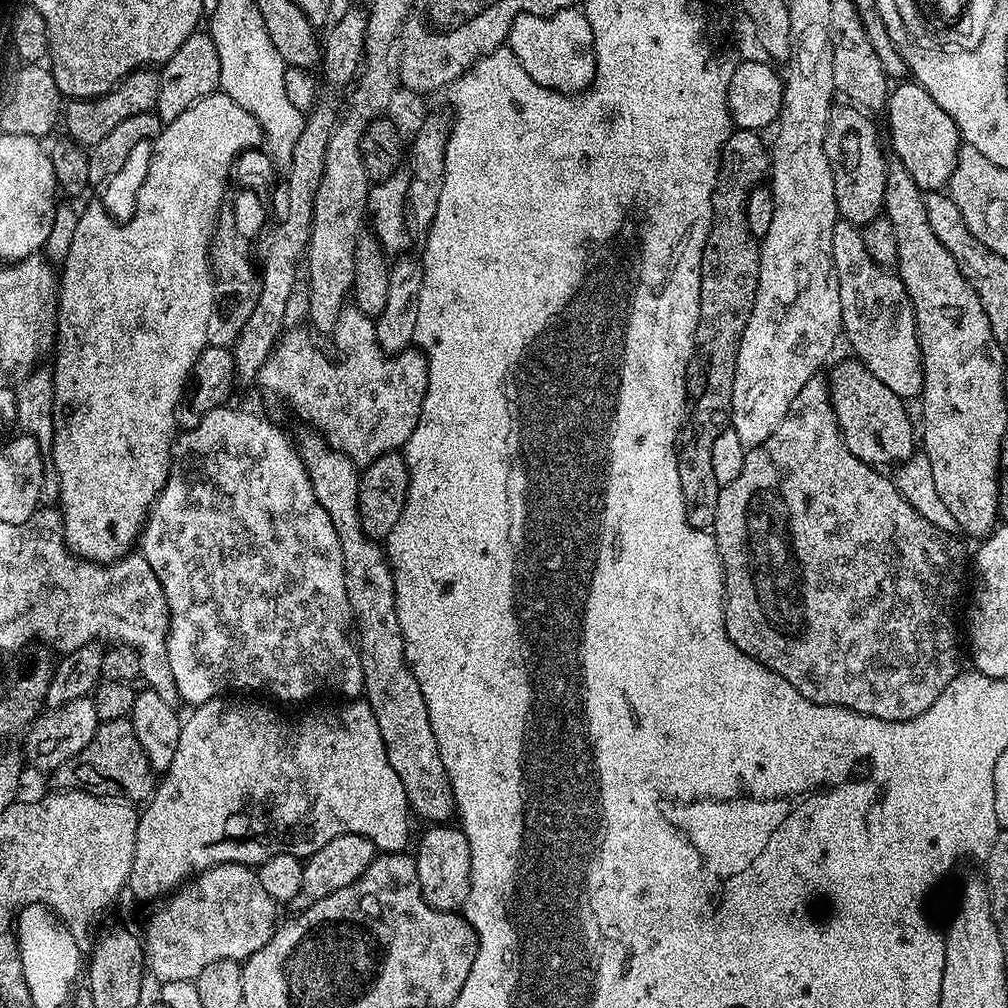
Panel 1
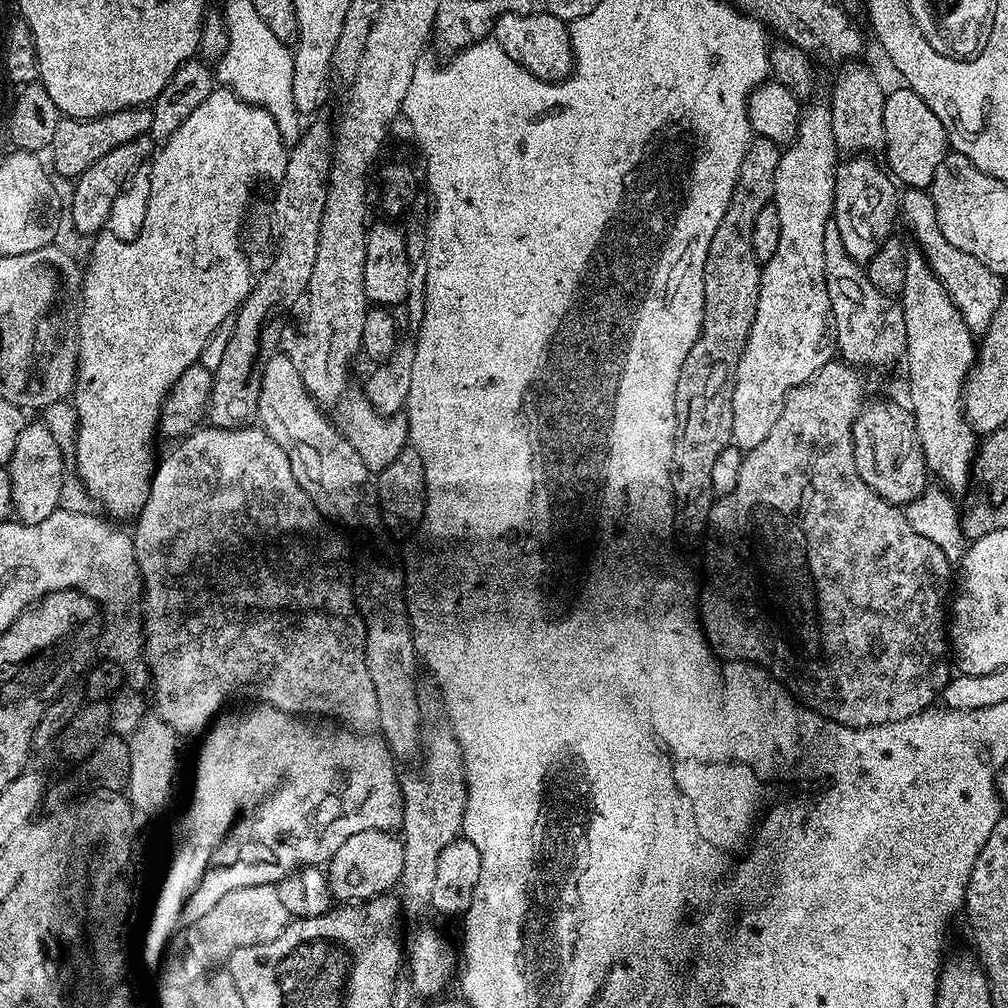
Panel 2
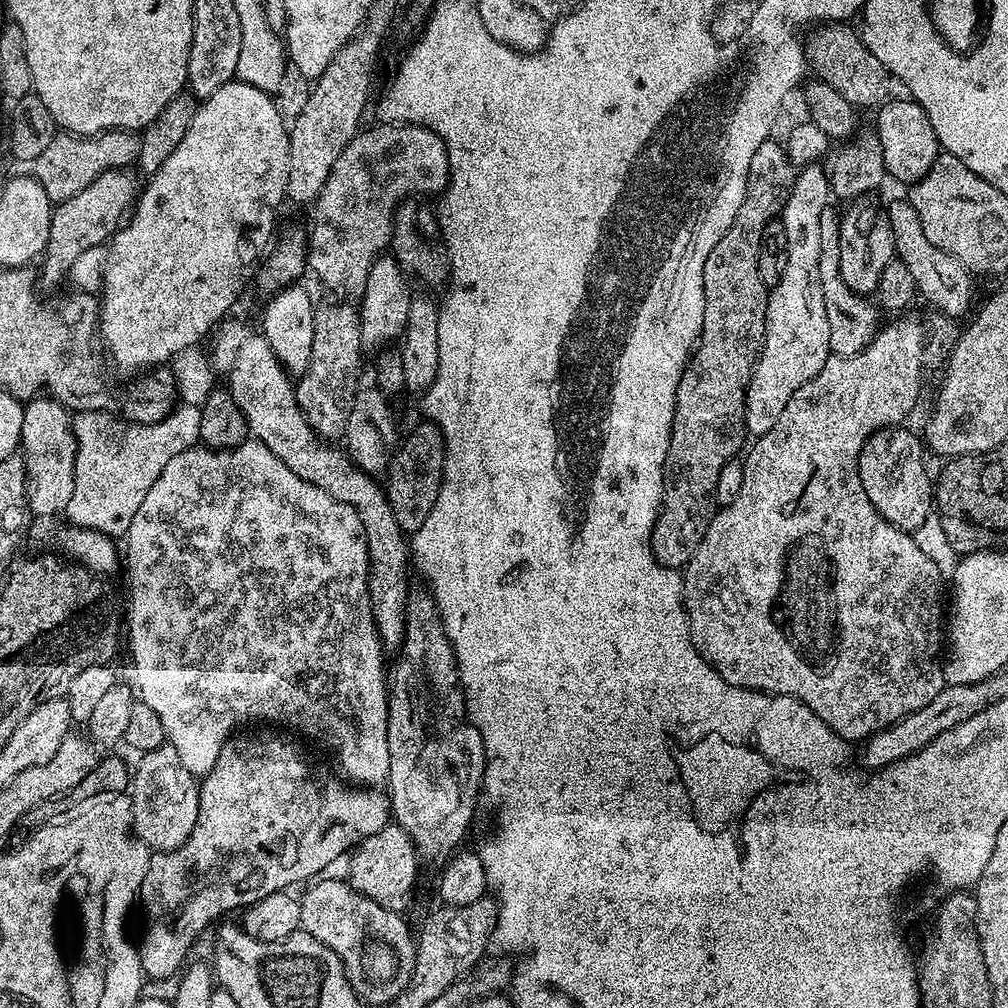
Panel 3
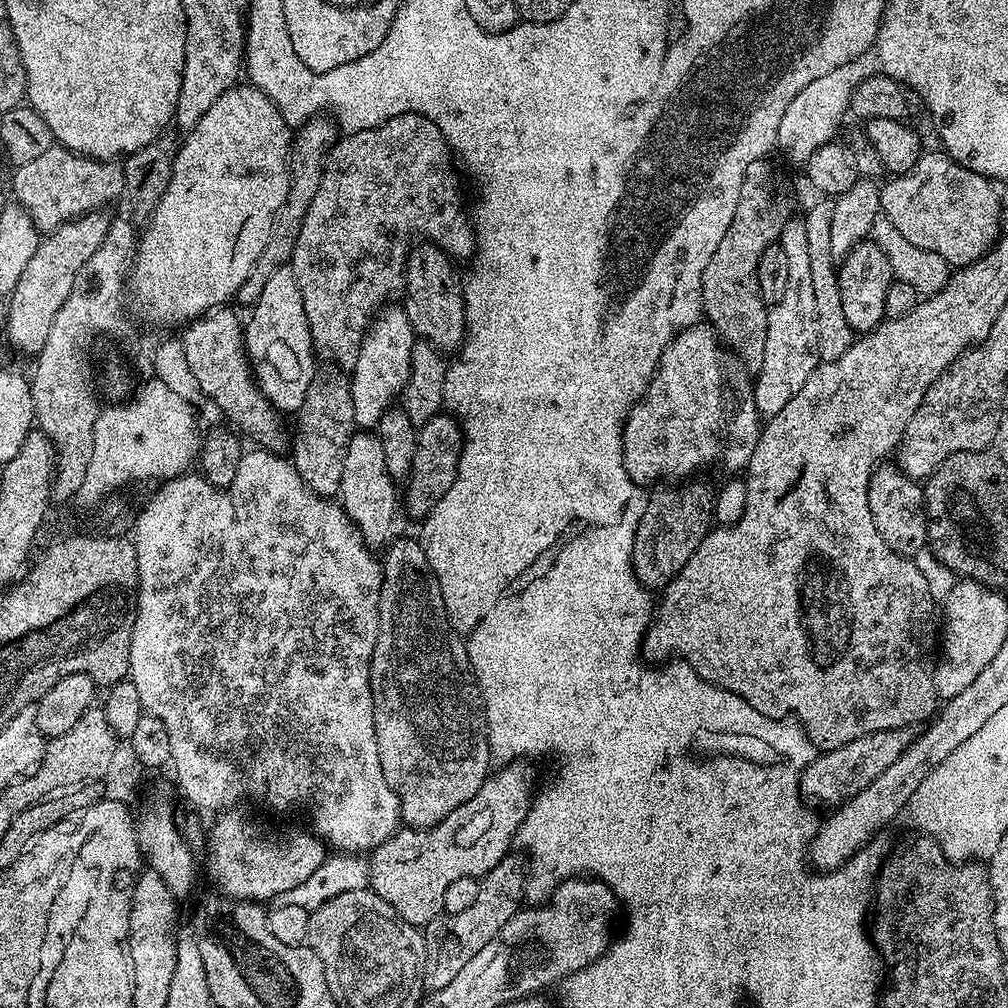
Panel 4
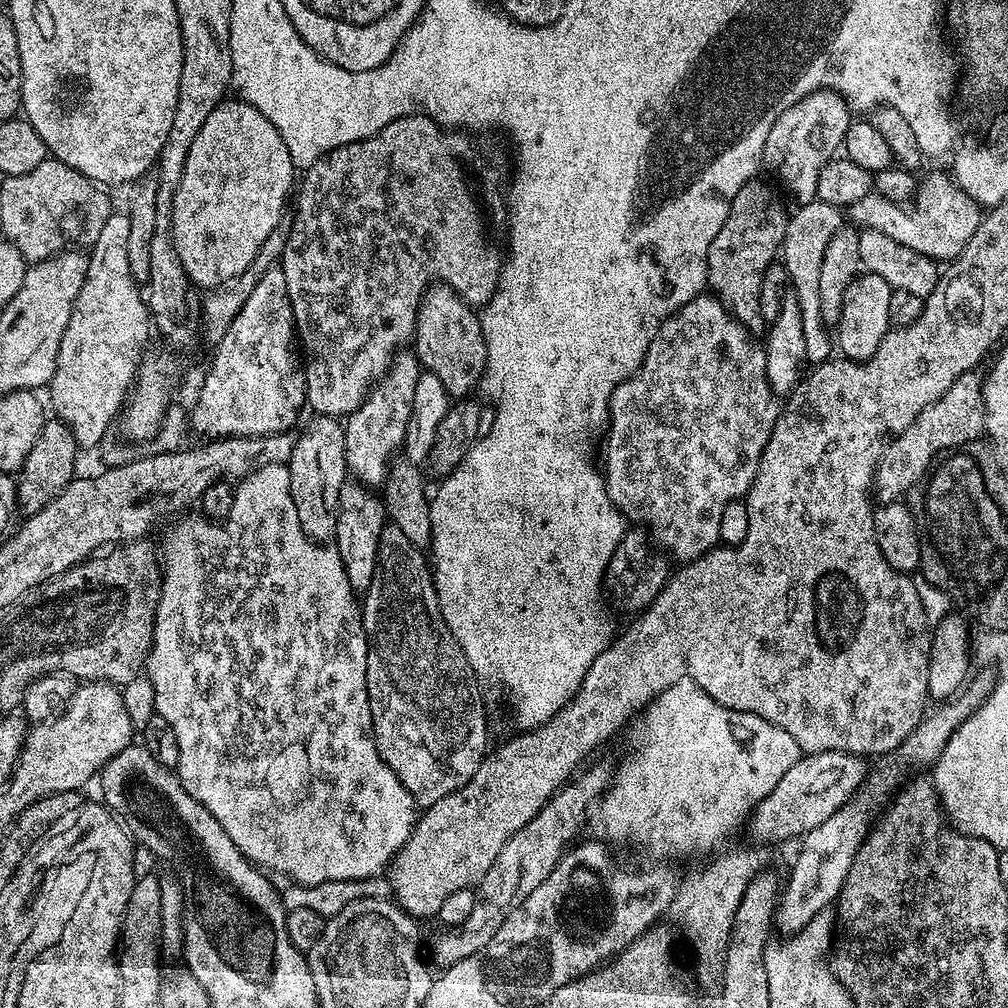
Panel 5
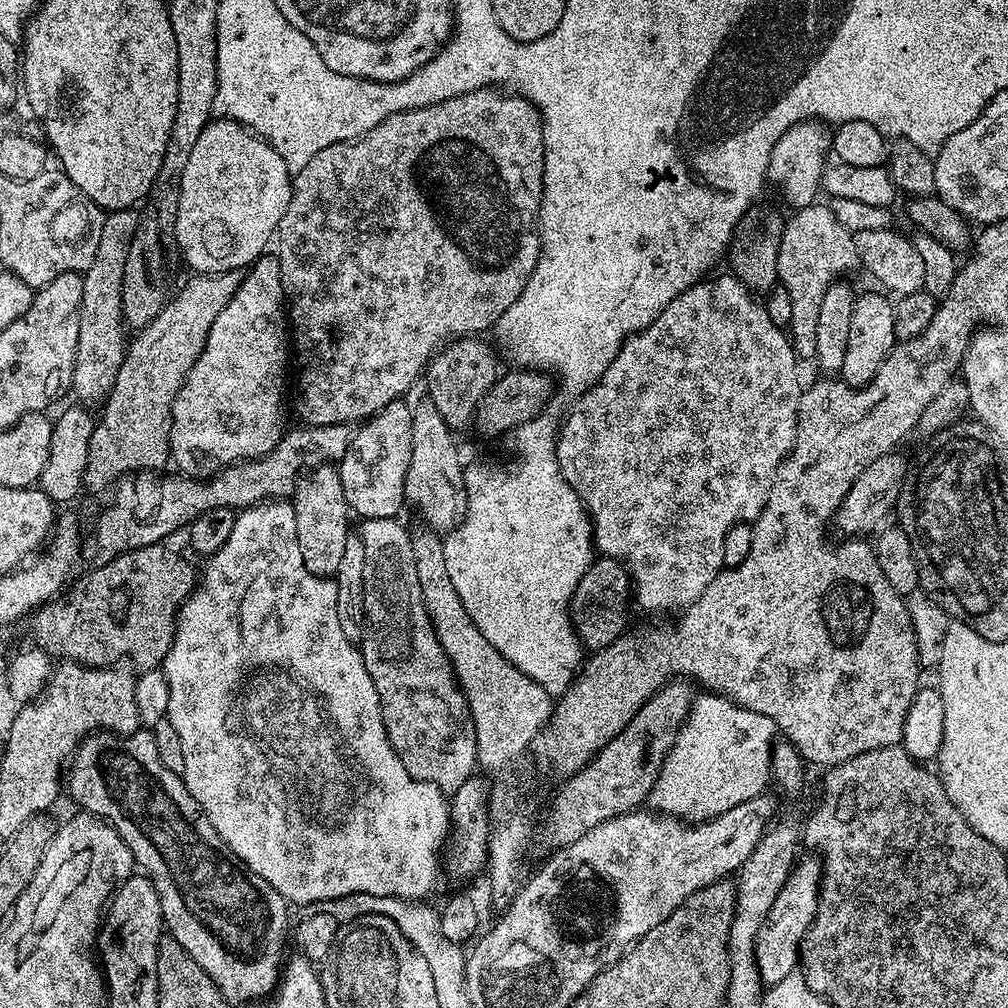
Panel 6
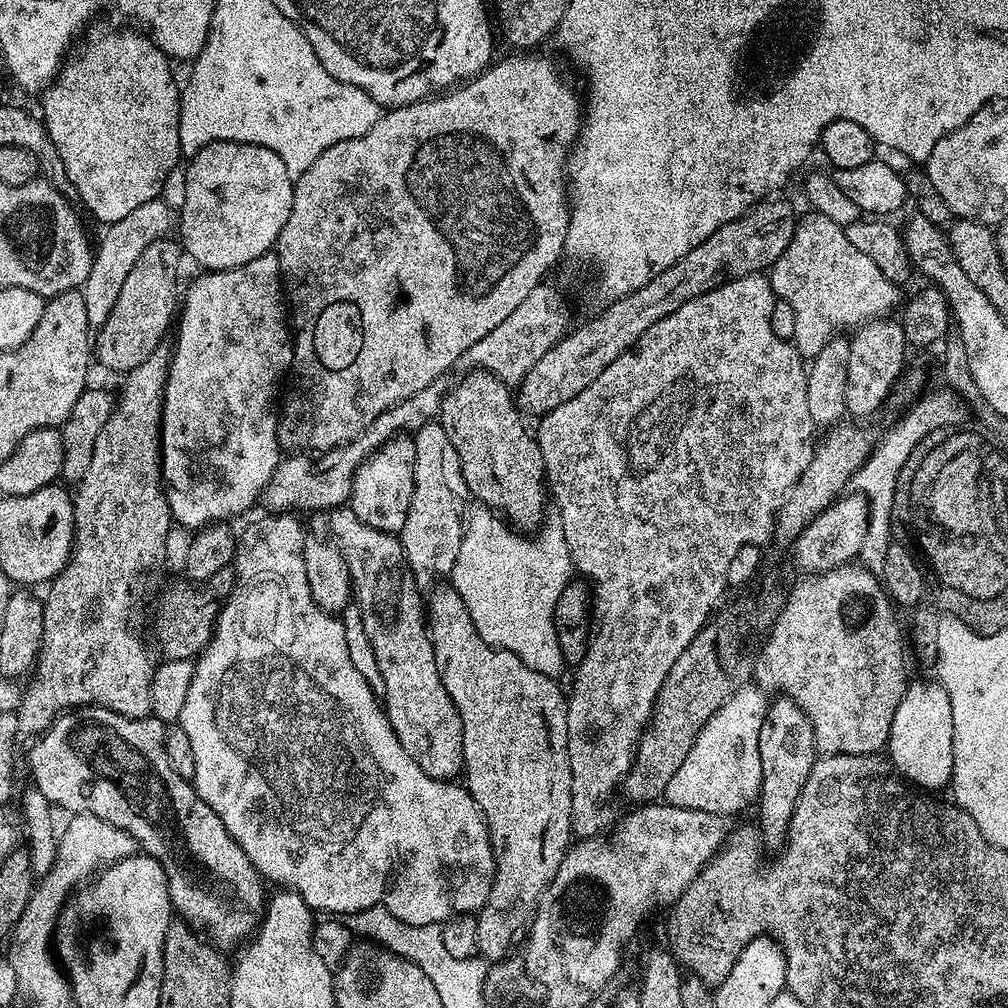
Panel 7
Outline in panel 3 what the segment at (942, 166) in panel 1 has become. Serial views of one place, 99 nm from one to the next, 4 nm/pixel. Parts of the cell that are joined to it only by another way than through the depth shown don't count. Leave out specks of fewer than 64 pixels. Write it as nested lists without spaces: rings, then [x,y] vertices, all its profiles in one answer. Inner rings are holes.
[[[889,98],[879,105],[875,113],[877,116],[874,131],[882,146],[885,173],[891,179],[893,176],[894,179],[901,180],[905,186],[911,186],[928,173],[930,166],[934,166],[942,149],[934,134],[934,126],[930,126],[926,110],[922,110],[922,106],[911,98],[903,99]]]

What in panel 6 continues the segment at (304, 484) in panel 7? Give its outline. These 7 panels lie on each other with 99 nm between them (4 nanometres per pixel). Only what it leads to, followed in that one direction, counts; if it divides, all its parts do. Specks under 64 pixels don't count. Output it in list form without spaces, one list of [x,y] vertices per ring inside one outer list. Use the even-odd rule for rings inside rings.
[[[341,425],[299,427],[293,432],[292,429],[285,431],[278,446],[274,446],[274,450],[264,456],[221,467],[214,476],[160,476],[164,474],[145,470],[121,479],[111,493],[112,501],[96,520],[96,540],[100,543],[101,550],[108,552],[107,554],[119,554],[167,541],[167,536],[174,535],[179,528],[180,531],[187,529],[192,520],[198,518],[198,514],[206,514],[206,510],[243,510],[253,504],[291,497],[305,473],[325,462],[339,461],[346,447],[345,429]]]

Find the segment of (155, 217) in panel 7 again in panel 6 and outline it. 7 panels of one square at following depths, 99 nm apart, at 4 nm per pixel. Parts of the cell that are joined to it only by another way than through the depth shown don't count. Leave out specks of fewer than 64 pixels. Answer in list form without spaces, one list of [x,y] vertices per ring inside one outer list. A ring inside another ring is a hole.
[[[135,207],[119,208],[104,217],[102,238],[98,241],[98,254],[87,272],[83,273],[82,306],[78,326],[78,350],[74,362],[71,391],[76,392],[77,401],[103,401],[114,386],[114,378],[124,361],[126,351],[126,325],[122,314],[122,270],[126,270],[126,254],[130,242],[142,222]]]

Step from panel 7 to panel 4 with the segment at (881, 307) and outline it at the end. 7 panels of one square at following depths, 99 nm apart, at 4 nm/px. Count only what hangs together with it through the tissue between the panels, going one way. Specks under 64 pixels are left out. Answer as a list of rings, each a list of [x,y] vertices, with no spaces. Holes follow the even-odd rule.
[[[820,198],[820,201],[802,216],[806,226],[806,247],[810,250],[810,275],[814,282],[814,306],[818,314],[818,354],[823,362],[834,362],[850,350],[854,333],[846,314],[842,314],[842,298],[836,285],[838,270],[830,254],[830,222],[834,218],[832,200]]]

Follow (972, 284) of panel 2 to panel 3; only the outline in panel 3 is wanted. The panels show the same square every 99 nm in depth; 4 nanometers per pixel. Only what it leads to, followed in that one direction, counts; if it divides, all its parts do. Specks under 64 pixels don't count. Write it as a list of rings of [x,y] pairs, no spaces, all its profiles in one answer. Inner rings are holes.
[[[907,199],[892,200],[886,204],[886,211],[890,218],[890,230],[894,230],[896,256],[910,270],[914,277],[916,291],[921,297],[925,296],[934,307],[948,316],[960,316],[972,304],[973,273],[969,272],[958,258],[946,254],[946,250],[938,250],[930,238],[922,231],[922,224],[918,222],[918,210]]]

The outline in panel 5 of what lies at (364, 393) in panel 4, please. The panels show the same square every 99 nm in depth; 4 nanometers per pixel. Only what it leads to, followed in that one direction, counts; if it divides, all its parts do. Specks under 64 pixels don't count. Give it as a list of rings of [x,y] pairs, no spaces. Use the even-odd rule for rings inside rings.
[[[415,351],[397,352],[388,371],[372,385],[371,392],[360,403],[360,408],[350,413],[343,421],[349,473],[373,490],[383,485],[388,470],[394,463],[394,457],[404,447],[410,410],[414,410],[414,389],[418,386],[421,371],[422,365]]]

